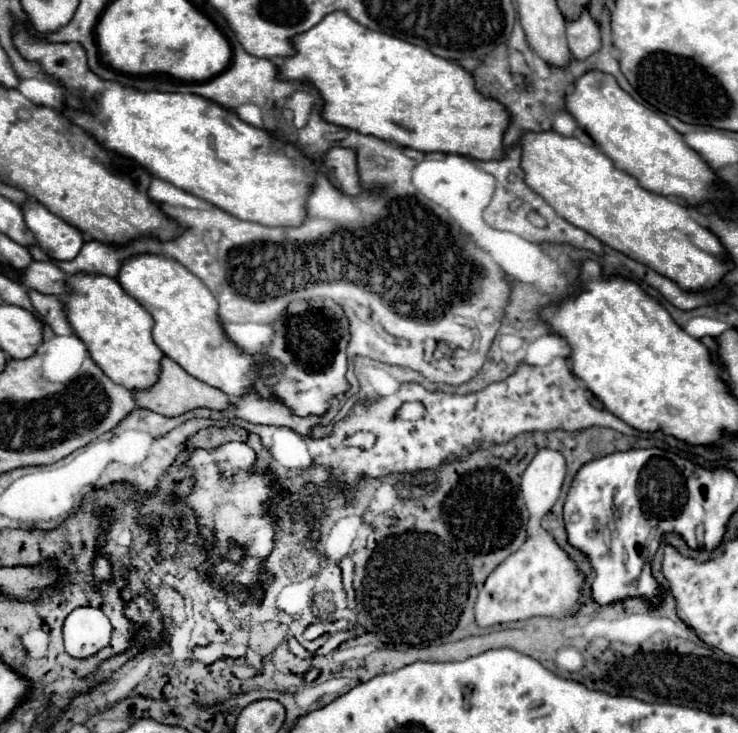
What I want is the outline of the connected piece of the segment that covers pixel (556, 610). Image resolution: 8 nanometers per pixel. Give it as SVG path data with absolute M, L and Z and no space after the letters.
M528 524L528 540L524 546L508 556L486 580L476 600L476 624L488 628L494 624L526 620L532 616L562 618L578 608L582 574L568 554L540 528L540 524Z

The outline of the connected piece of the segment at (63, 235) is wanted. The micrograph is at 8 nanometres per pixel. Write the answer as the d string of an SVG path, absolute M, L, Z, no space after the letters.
M38 202L24 204L26 226L38 240L38 246L54 260L74 260L84 246L84 236L78 228L54 216Z

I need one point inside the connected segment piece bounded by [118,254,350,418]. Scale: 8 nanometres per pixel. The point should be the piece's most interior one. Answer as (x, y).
(308, 352)

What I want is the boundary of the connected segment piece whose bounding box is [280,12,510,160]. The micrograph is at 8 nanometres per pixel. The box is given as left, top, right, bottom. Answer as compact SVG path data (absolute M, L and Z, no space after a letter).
M346 12L328 14L308 32L294 36L292 44L296 54L284 60L280 76L286 80L310 80L326 100L324 120L420 152L460 154L474 160L502 160L506 156L502 138L510 124L510 112L496 98L482 96L476 90L474 76L460 64L434 56L406 40L372 32L356 24Z

